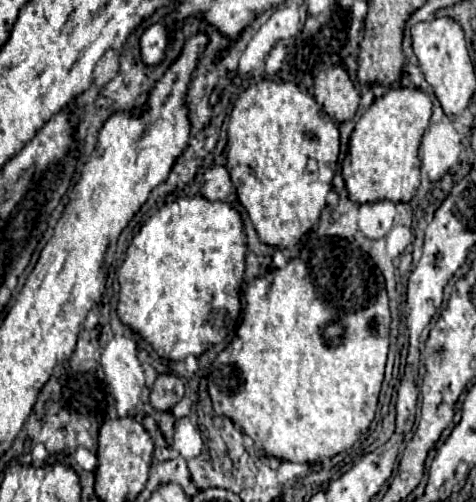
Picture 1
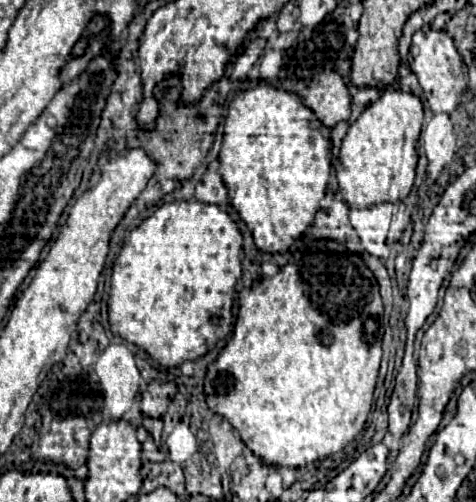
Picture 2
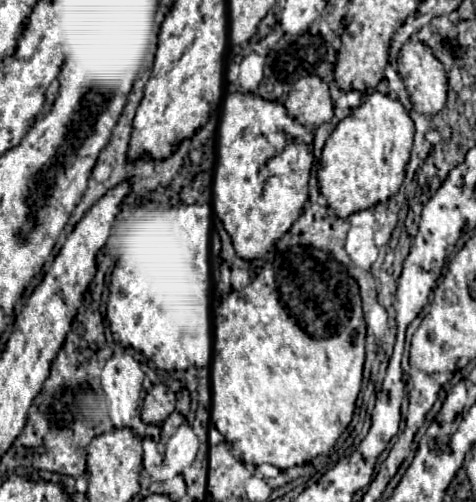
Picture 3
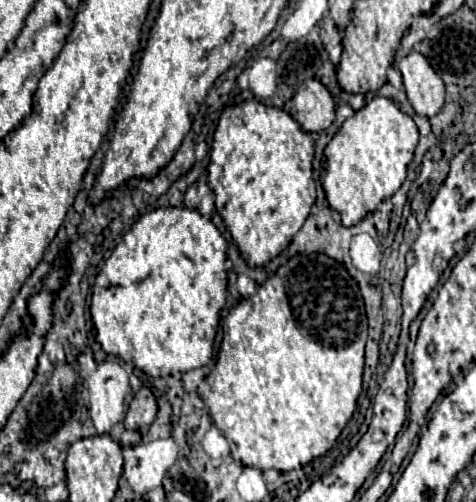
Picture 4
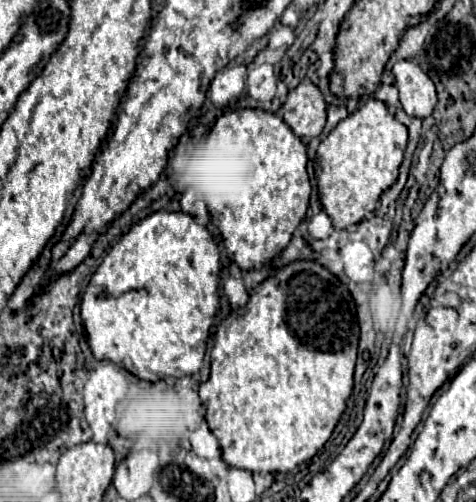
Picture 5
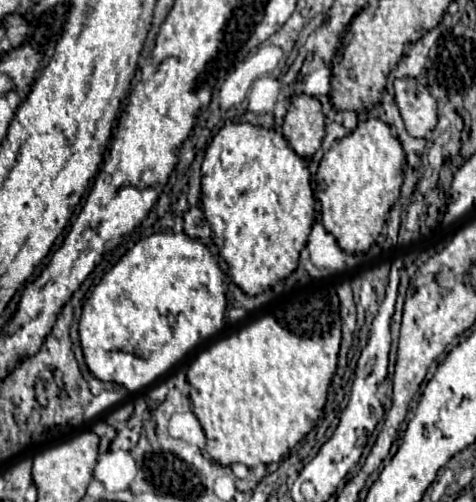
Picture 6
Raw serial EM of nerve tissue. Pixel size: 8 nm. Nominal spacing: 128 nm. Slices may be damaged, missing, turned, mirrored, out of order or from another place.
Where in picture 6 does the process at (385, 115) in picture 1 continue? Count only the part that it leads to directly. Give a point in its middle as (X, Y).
(362, 177)

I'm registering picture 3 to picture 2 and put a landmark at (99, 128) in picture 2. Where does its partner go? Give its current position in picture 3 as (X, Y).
(108, 128)

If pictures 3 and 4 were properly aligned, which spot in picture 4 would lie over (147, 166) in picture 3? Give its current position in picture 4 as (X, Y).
(138, 166)

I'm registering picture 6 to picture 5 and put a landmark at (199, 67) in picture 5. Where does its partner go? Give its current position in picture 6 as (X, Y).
(202, 73)

